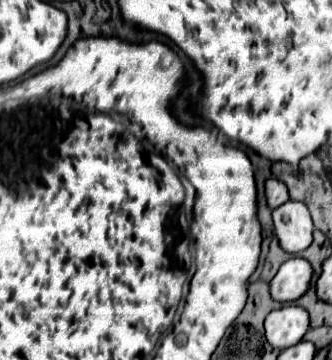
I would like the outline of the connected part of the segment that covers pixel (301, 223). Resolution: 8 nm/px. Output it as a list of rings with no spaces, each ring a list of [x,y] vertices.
[[[287,200],[279,208],[275,208],[273,224],[275,224],[275,236],[279,240],[279,246],[289,254],[297,254],[305,250],[313,240],[311,236],[313,222],[303,202]]]

